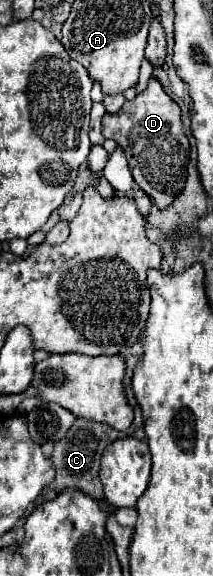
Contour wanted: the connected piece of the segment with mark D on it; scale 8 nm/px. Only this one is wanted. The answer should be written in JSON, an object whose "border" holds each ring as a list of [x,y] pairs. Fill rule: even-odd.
{"border":[[[156,78],[150,80],[142,94],[130,102],[124,102],[118,114],[104,116],[102,134],[104,138],[116,140],[116,144],[124,148],[134,182],[152,198],[160,210],[168,208],[172,200],[184,190],[190,144],[182,130],[180,106],[164,92]]]}

